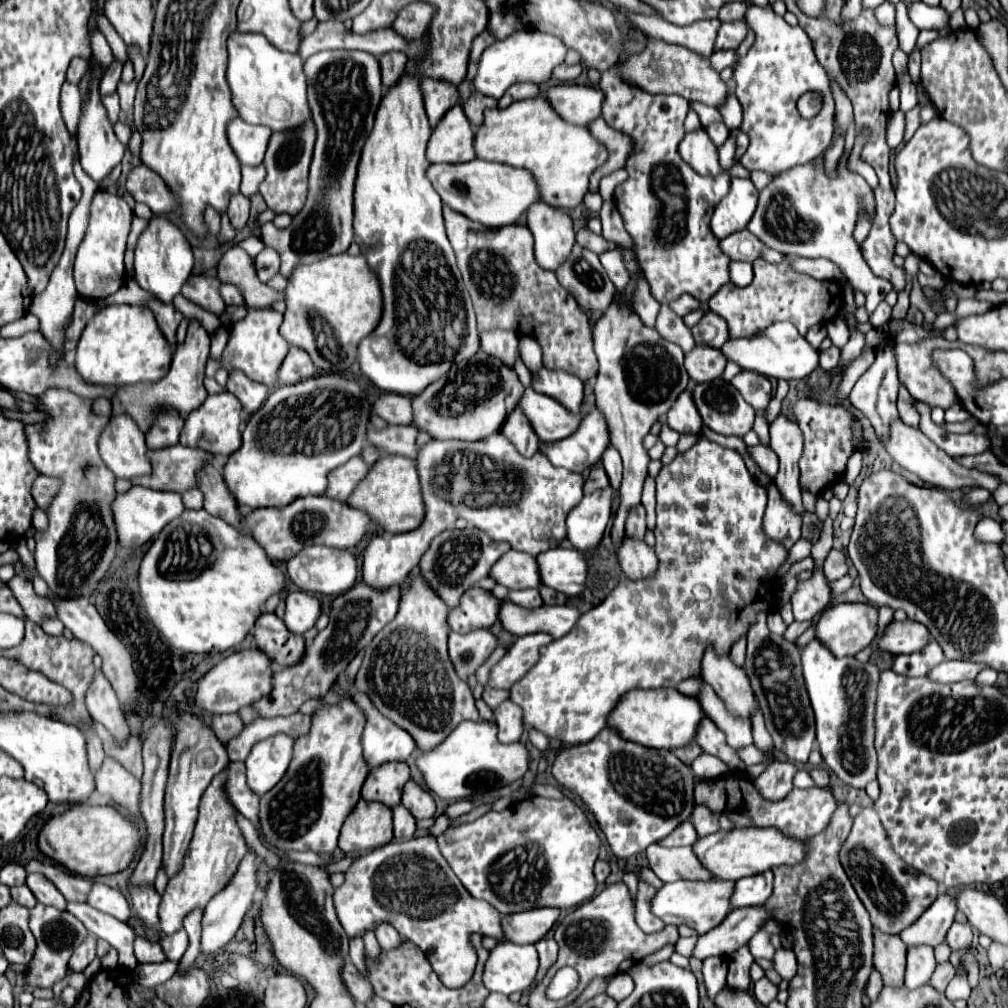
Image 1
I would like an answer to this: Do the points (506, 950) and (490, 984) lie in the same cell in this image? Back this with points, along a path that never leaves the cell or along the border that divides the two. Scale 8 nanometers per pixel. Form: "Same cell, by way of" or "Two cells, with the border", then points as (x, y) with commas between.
Same cell, by way of (499, 969), (499, 979)

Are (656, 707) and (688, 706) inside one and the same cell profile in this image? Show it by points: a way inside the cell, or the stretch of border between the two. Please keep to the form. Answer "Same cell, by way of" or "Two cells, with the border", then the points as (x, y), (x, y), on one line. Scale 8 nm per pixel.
Same cell, by way of (672, 707)

